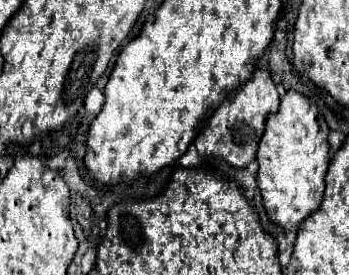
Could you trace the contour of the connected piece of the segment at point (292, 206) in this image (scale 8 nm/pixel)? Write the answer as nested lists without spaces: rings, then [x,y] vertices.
[[[285,90],[277,114],[267,116],[265,134],[257,150],[257,182],[269,218],[285,230],[295,230],[323,202],[325,174],[329,166],[327,134],[329,128],[319,106],[297,90]]]

